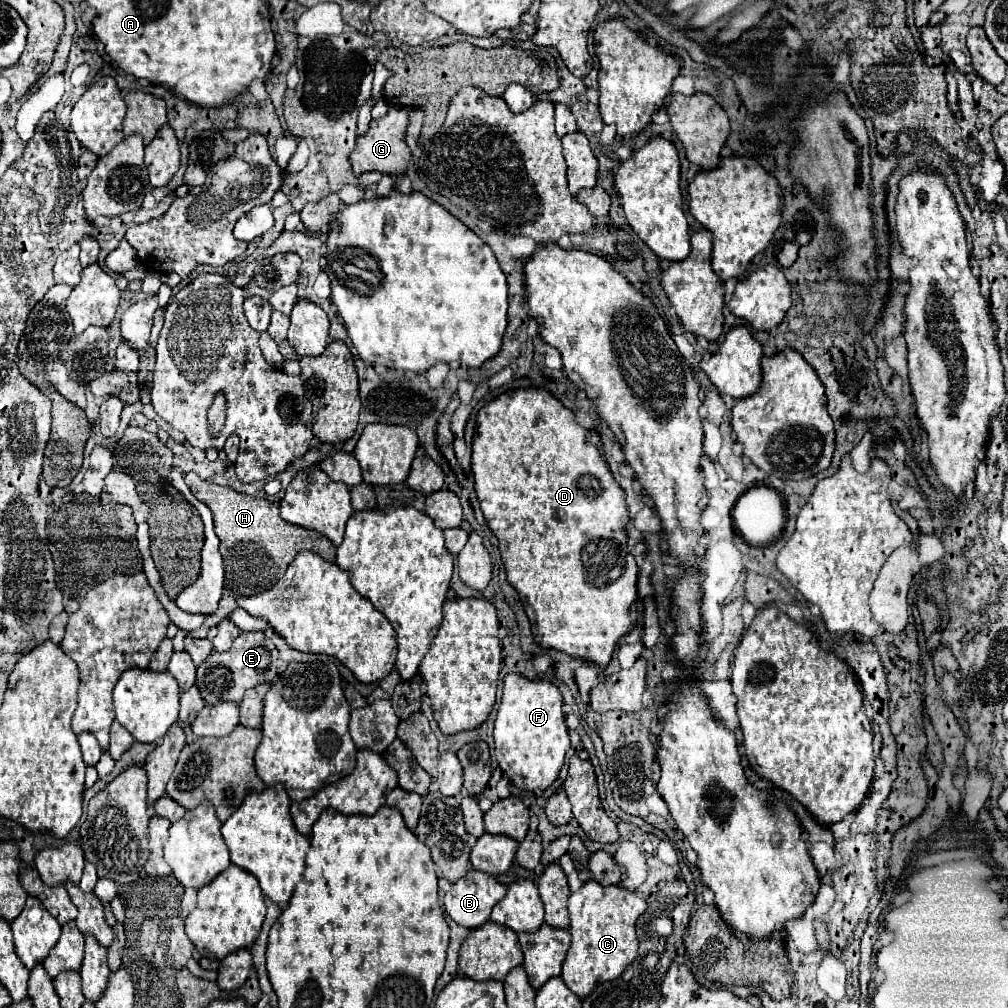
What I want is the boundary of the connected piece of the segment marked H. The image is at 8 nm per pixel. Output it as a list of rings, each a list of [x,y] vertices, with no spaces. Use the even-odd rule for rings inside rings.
[[[193,472],[185,474],[185,482],[201,502],[211,506],[215,532],[223,544],[221,554],[225,560],[225,574],[227,574],[229,588],[233,582],[237,582],[237,592],[247,592],[247,596],[253,596],[271,588],[275,582],[279,582],[279,578],[287,570],[287,564],[295,558],[299,550],[313,550],[325,560],[331,560],[331,562],[335,560],[337,548],[329,538],[321,536],[317,530],[307,530],[307,528],[285,522],[279,516],[279,506],[275,502],[253,498],[241,492],[235,492],[233,488],[227,488],[227,486],[211,484]],[[245,550],[253,552],[253,566],[251,562],[247,564],[239,560],[239,556],[245,556]]]

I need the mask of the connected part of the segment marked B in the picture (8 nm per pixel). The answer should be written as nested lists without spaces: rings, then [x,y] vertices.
[[[469,870],[461,880],[453,882],[443,898],[447,914],[465,928],[473,930],[485,924],[491,916],[493,906],[505,896],[505,886],[493,876]]]

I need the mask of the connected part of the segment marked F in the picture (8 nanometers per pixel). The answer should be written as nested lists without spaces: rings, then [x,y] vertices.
[[[519,674],[503,678],[503,698],[495,720],[495,758],[503,774],[521,790],[545,790],[551,786],[563,766],[569,750],[569,734],[563,716],[563,698],[549,680],[527,680]]]

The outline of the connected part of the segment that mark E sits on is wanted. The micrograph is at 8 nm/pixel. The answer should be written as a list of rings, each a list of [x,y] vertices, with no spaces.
[[[241,632],[231,650],[217,652],[197,666],[197,688],[207,704],[215,704],[217,700],[227,700],[239,704],[243,700],[245,690],[253,688],[259,682],[273,682],[277,678],[279,656],[273,642],[265,636],[265,632]]]

